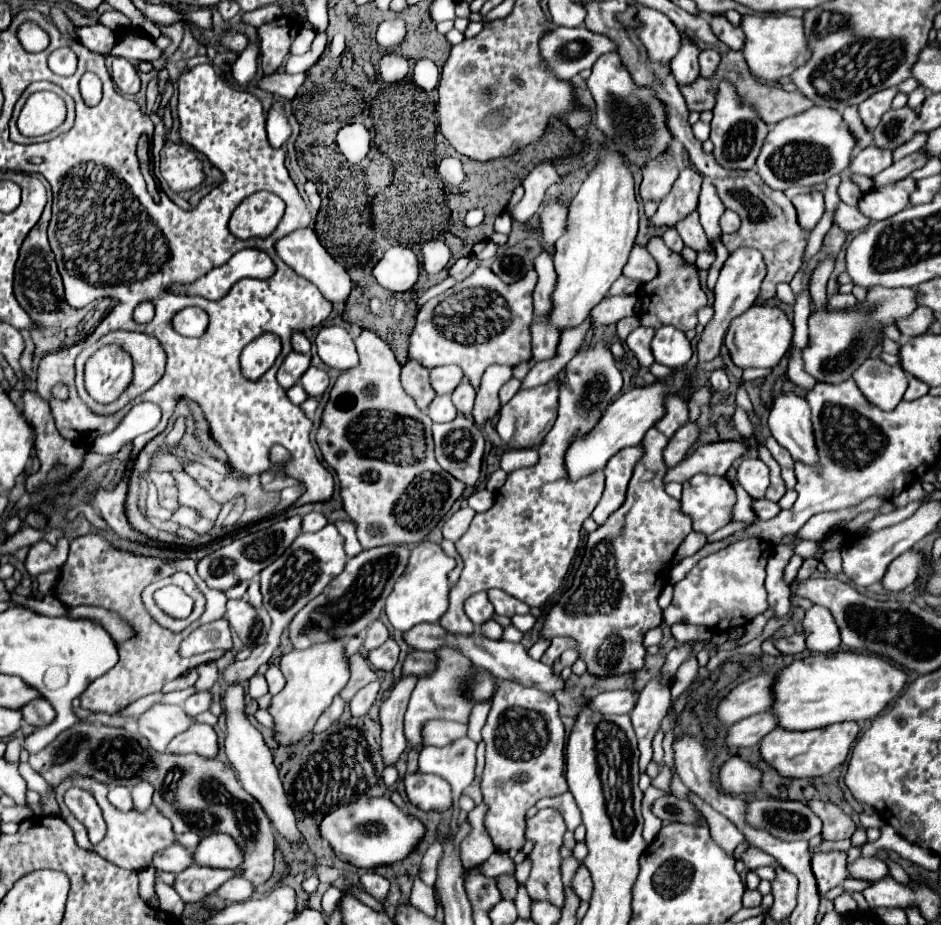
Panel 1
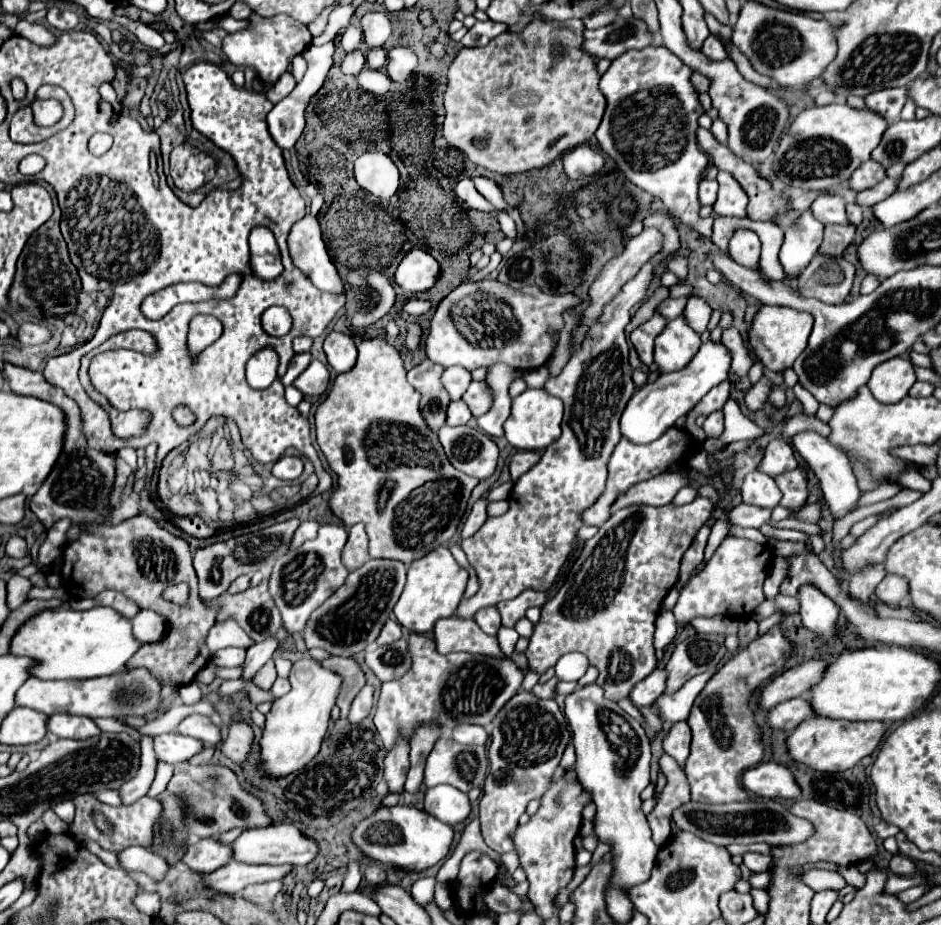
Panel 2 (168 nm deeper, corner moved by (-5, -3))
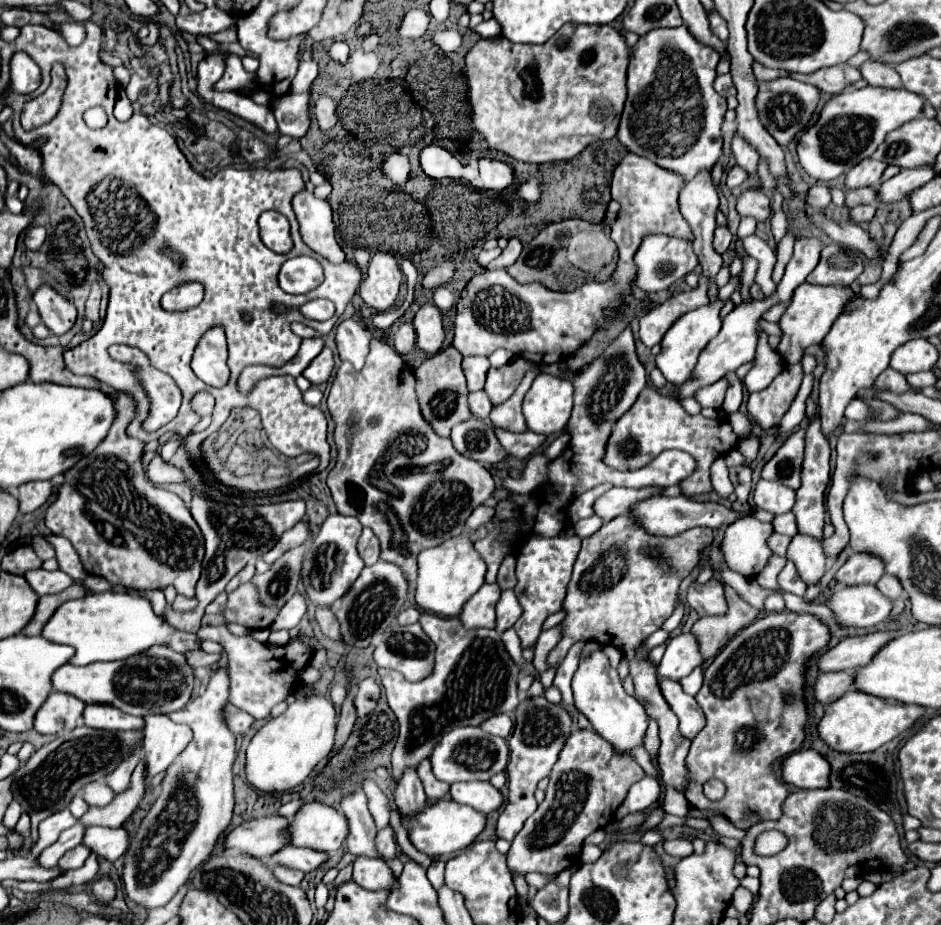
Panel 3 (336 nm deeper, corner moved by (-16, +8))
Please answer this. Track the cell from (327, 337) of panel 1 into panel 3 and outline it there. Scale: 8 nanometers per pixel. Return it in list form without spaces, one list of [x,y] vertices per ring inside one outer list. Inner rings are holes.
[[[342,320],[336,328],[336,346],[342,360],[348,360],[356,366],[364,364],[368,356],[368,342],[372,334],[362,328],[356,320]]]

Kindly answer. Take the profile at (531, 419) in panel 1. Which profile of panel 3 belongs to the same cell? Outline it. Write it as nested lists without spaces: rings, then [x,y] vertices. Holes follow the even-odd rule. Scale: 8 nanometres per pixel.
[[[540,372],[522,402],[528,430],[544,436],[562,432],[572,412],[572,392],[568,382]]]

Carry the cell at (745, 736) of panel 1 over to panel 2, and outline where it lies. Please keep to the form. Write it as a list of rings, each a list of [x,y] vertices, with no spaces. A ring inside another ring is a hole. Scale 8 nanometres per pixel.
[[[797,697],[797,699],[789,699],[787,703],[773,707],[767,715],[767,721],[773,729],[793,731],[801,721],[805,721],[811,715],[815,715],[815,711],[813,711],[809,699]]]

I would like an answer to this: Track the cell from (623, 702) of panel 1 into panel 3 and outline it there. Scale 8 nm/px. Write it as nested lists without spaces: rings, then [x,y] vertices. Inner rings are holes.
[[[680,634],[668,640],[666,654],[658,664],[658,678],[680,680],[700,664],[702,660],[700,660],[700,650],[696,648],[696,638],[692,634]]]

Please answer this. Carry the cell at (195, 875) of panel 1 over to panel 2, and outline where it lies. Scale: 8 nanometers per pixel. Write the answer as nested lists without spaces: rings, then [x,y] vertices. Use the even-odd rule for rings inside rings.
[[[231,861],[229,865],[203,875],[205,885],[209,885],[217,893],[229,893],[237,895],[241,893],[247,885],[253,883],[267,883],[273,879],[283,879],[293,871],[293,865],[247,865],[247,863],[237,863]]]

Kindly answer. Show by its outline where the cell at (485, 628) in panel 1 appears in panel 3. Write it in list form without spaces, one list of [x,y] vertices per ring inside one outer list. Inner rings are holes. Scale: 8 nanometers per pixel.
[[[514,628],[502,632],[502,642],[504,642],[506,650],[514,656],[516,664],[522,664],[522,644],[520,644],[520,638],[518,638],[518,634],[516,634]]]

